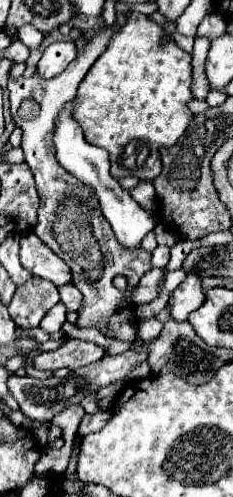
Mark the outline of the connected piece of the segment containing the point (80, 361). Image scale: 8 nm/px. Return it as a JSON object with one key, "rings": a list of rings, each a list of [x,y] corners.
{"rings":[[[68,339],[60,349],[46,351],[44,355],[38,355],[34,359],[34,365],[38,365],[38,369],[52,369],[52,371],[56,371],[60,367],[78,369],[78,367],[98,361],[102,355],[104,355],[104,347],[100,347],[96,343]]]}

